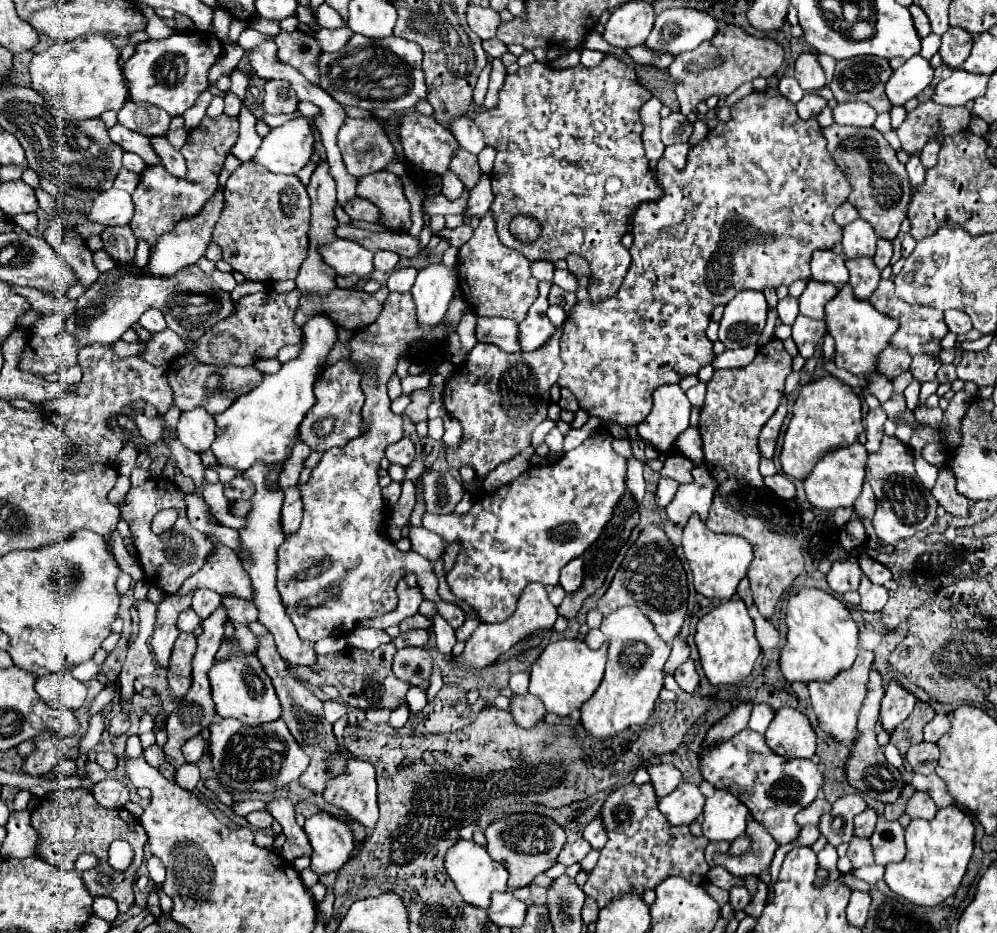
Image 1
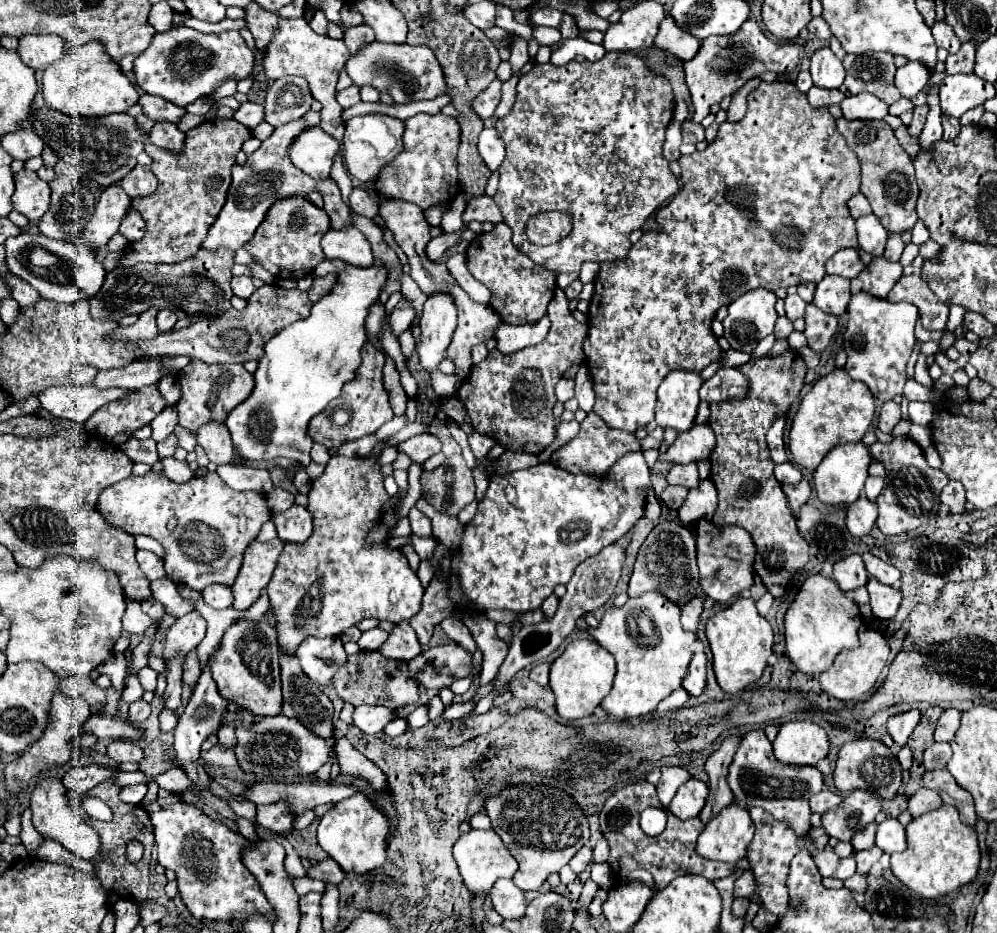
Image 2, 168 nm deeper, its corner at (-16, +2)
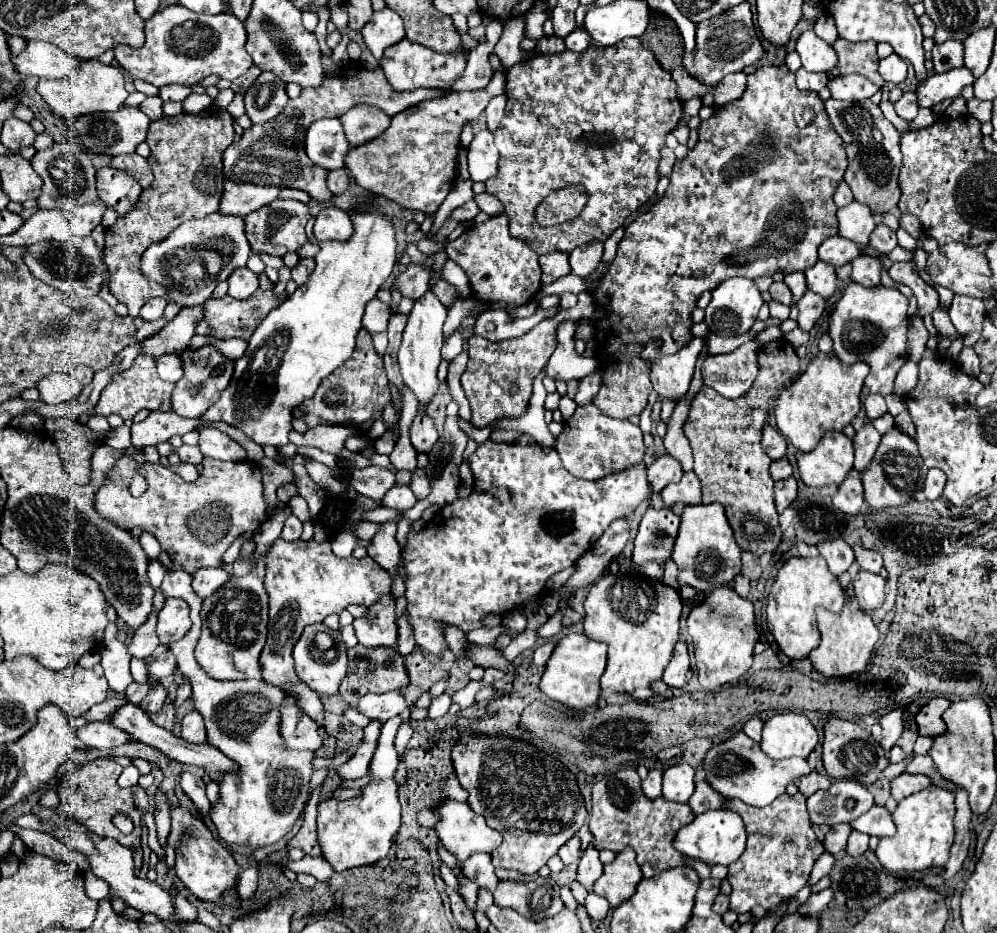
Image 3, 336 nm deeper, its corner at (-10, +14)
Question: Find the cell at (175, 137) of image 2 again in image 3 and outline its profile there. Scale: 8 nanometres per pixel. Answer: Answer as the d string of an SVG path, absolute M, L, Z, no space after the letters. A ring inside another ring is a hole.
M148 97L148 99L140 105L140 109L142 109L152 121L158 121L158 117L164 117L164 113L162 113L162 99L160 99L160 97Z

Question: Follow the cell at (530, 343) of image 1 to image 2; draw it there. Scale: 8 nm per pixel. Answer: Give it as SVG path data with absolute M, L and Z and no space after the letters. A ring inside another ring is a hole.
M547 315L535 323L522 325L500 323L498 329L494 331L496 349L500 353L510 355L510 353L516 353L516 351L520 351L524 347L534 346L546 338L549 328L550 320Z

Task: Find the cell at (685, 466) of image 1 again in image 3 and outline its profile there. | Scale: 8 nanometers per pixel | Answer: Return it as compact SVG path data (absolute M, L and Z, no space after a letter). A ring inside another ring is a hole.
M662 455L658 457L650 467L648 467L648 481L652 485L654 493L660 493L666 485L678 483L682 479L682 465L676 461L672 455Z

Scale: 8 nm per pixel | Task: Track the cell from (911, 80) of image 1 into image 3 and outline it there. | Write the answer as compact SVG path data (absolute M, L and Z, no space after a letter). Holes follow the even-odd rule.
M892 53L890 57L886 59L880 59L880 75L884 77L884 81L888 83L894 83L894 85L900 85L904 83L906 79L906 73L908 73L908 65L904 63L902 57L898 57L896 53Z

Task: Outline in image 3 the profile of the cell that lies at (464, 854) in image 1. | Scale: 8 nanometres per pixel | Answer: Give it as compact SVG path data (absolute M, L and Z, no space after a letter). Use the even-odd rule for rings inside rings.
M446 801L440 807L440 821L436 823L436 833L440 837L440 843L462 863L466 861L466 857L474 855L474 853L492 853L494 849L498 849L498 845L502 845L502 835L486 825L486 819L478 813L474 813L466 803L458 803L458 801Z

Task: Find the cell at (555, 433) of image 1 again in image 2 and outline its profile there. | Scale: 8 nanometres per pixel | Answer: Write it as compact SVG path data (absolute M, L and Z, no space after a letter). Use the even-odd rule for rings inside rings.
M590 411L586 415L586 419L580 423L580 433L576 435L576 439L572 439L568 445L556 449L552 455L552 461L556 465L560 465L562 469L566 469L568 473L576 473L576 475L584 473L584 475L604 477L608 473L608 469L612 469L612 465L622 455L626 455L630 451L640 451L640 449L642 449L642 443L634 433L612 429L594 411Z

